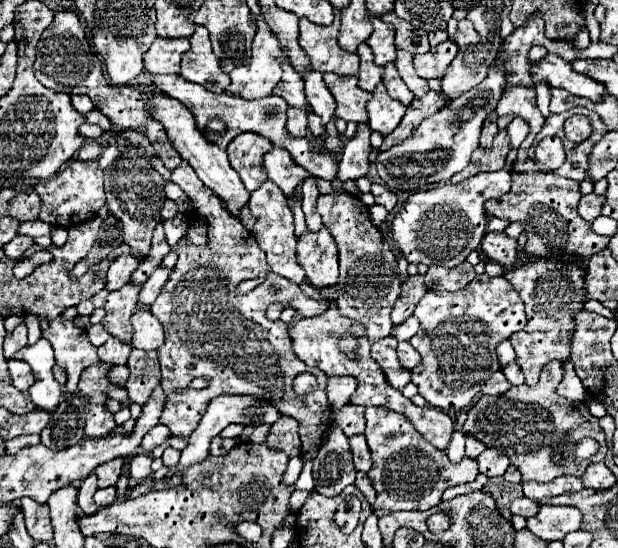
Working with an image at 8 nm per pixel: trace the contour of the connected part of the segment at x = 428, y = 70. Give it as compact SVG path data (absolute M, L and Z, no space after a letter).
M446 40L442 44L438 44L434 50L426 52L426 54L416 54L414 56L414 68L416 74L420 78L442 78L446 68L450 66L450 62L454 60L458 52L458 46L452 40Z

